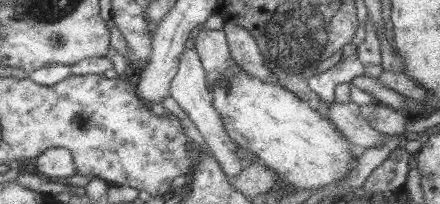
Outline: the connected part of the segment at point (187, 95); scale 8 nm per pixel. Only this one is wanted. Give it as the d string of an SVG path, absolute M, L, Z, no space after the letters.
M185 49L180 54L178 63L177 72L169 85L167 96L178 103L178 107L184 111L188 119L194 124L194 127L198 129L204 143L208 145L211 154L217 159L228 178L236 178L237 174L244 168L241 159L238 158L238 145L226 134L218 111L215 110L212 104L213 98L209 94L206 85L206 74L201 66L200 56L197 55L194 49Z

